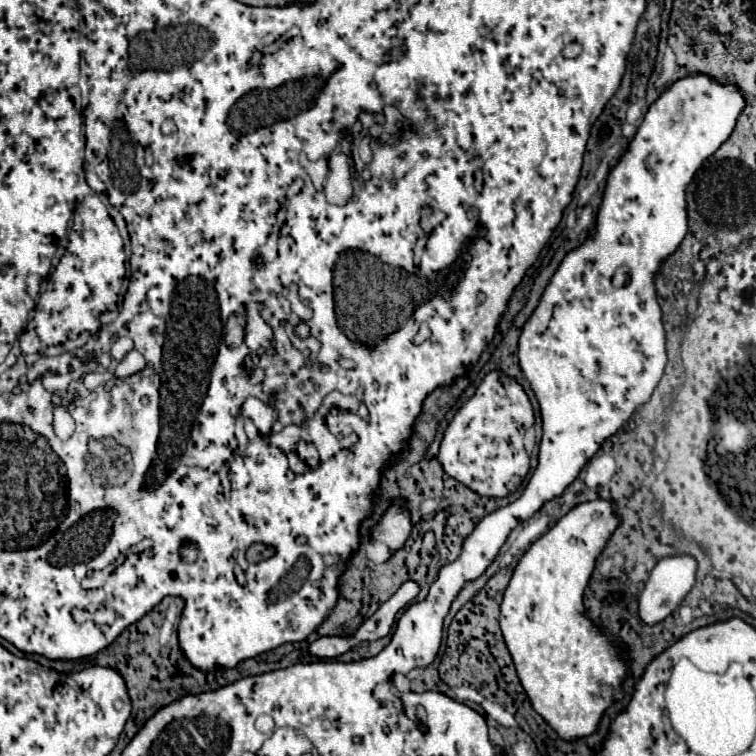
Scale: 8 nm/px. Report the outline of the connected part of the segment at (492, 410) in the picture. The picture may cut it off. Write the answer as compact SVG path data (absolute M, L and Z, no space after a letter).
M499 371L487 373L475 395L455 413L445 431L439 451L445 473L483 497L507 497L523 483L529 471L523 435L531 425L533 407L523 387Z

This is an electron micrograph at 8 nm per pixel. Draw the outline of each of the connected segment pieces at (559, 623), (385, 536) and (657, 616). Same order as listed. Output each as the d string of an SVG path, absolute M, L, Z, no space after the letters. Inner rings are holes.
M593 499L579 503L523 553L503 593L501 631L517 667L517 675L531 699L533 709L557 731L561 739L591 735L597 729L603 711L615 699L621 699L621 679L629 671L629 663L619 655L609 637L585 617L583 609L583 589L589 583L597 557L619 523L621 517L617 515L613 501ZM601 687L611 687L609 695L603 695Z
M395 501L391 509L383 515L381 523L371 531L373 541L385 541L391 551L397 551L403 547L405 539L411 533L411 519L409 513L403 509L401 501Z
M671 555L659 559L653 571L649 573L649 579L645 581L645 587L639 595L639 617L645 623L655 625L663 621L667 615L671 615L679 607L683 597L689 593L689 589L693 587L695 571L697 571L697 561L691 555Z

